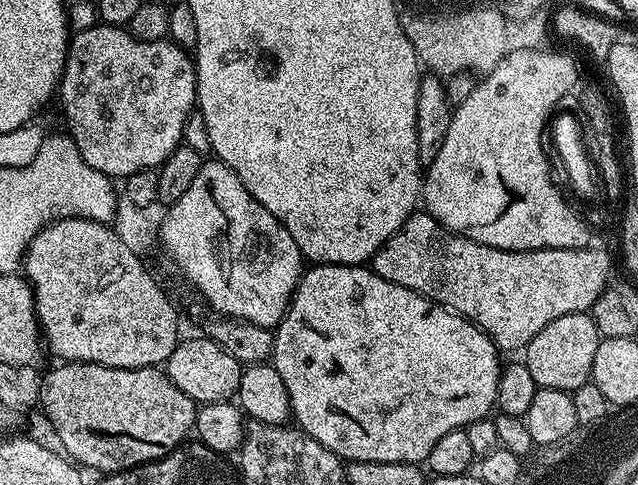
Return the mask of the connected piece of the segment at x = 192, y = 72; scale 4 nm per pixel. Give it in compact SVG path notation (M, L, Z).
M95 24L90 26L89 29L82 30L81 33L73 32L71 34L68 43L68 54L64 60L64 73L60 77L58 86L58 101L60 97L60 105L64 108L64 121L68 124L68 129L66 129L67 136L71 137L73 143L78 147L82 159L86 163L90 163L90 167L102 171L107 177L126 179L130 175L134 175L134 171L156 169L163 165L168 156L183 142L186 119L197 108L196 66L193 58L171 39L139 41L133 33L128 32L127 28L119 25Z

